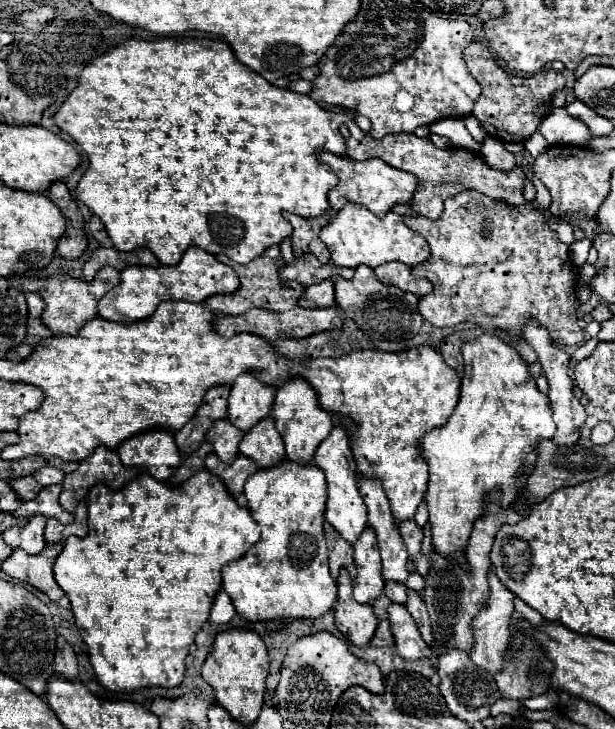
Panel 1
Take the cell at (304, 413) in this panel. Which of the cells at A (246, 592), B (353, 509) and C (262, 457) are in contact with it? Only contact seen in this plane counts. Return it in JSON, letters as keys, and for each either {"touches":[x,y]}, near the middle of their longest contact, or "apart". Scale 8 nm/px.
{"A":{"touches":[298,463]},"B":{"touches":[322,441]},"C":{"touches":[280,436]}}

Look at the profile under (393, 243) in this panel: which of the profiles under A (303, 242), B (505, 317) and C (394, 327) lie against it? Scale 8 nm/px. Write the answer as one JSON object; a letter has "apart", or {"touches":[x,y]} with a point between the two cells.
{"A":{"touches":[322,241]},"B":{"touches":[422,237]},"C":{"touches":[364,265]}}

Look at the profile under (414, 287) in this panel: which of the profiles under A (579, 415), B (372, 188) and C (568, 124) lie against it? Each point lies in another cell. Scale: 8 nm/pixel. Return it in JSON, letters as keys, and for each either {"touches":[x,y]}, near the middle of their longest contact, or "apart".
{"A":"apart","B":"apart","C":"apart"}

